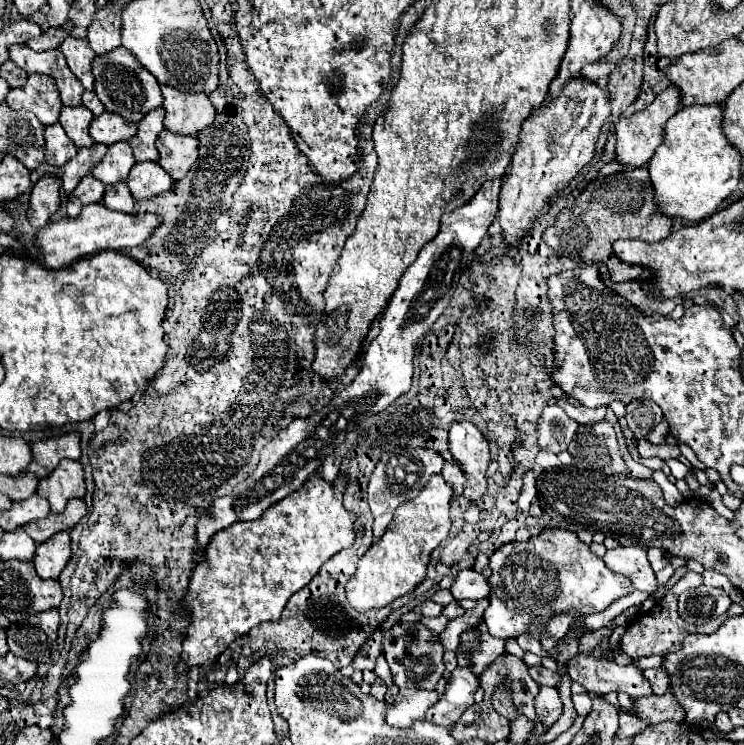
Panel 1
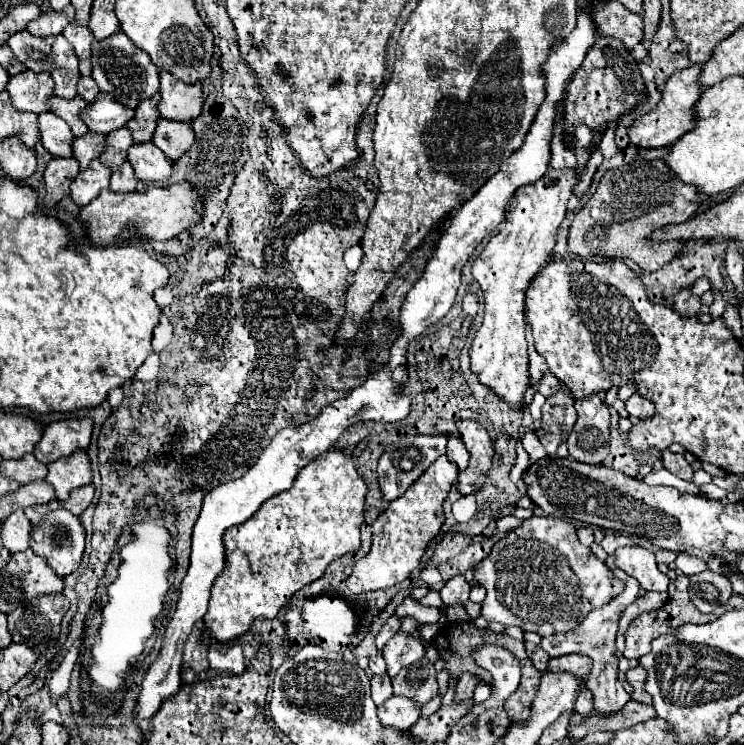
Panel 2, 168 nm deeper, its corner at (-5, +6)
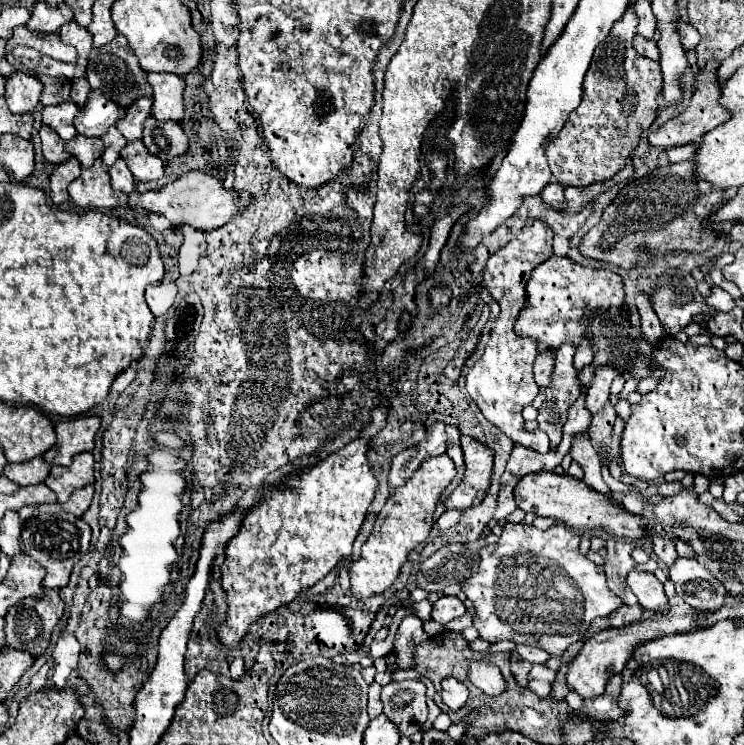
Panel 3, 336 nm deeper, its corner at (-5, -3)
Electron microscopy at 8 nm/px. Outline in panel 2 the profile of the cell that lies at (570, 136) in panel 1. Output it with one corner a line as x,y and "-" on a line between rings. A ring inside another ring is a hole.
584,124
576,126
574,138
572,138
572,150
574,150
574,156
578,160
578,166
568,168
568,170
550,168
538,182
522,186
522,190
518,190
518,194
514,194
512,200
508,202
510,206
506,206
506,218
504,218
502,230
490,238
490,242
486,244
486,248
478,256
478,260
472,264
472,274
478,280
482,292
484,292
484,302
486,302
484,322
482,322
480,330
476,332
476,338
474,338
472,348
470,348
472,372
480,378
482,384
490,386
500,398
504,398
514,408
526,404
524,396
526,396
526,390
530,386
528,340
526,340
526,322
524,322
524,294
526,294
526,288
530,286
532,278
544,268
544,264
546,264
546,260
556,244
556,230
566,216
566,204
568,204
570,196
574,194
574,186
580,182
580,176
584,174
584,168
592,156
592,150
594,150
592,138
594,138
594,130
590,130

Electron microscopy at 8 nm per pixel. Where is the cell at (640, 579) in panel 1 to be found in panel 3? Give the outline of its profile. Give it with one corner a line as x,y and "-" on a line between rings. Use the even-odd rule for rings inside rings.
632,569
626,581
644,609
650,609
654,613
668,611
668,597
664,595
664,585
654,577
654,573

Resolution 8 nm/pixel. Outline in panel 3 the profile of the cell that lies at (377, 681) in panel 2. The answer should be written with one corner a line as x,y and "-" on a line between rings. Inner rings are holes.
372,683
370,685
370,695
368,695
368,715
370,719
378,717
382,713
382,701
380,701
380,685

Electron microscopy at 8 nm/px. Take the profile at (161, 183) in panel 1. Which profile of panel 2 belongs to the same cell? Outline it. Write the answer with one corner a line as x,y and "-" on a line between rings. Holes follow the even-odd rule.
152,142
132,144
128,162
132,164
136,178
142,182
162,182
170,178
172,172
172,162

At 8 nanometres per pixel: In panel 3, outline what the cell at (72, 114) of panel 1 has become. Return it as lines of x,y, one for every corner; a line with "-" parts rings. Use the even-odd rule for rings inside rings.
64,101
60,105
54,107
44,107
42,109
42,121
56,131
64,141
70,141
76,137
76,129
74,129
74,115
76,115
78,107
72,101

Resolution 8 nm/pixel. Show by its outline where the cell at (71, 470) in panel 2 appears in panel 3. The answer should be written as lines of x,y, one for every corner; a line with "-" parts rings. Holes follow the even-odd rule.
92,453
74,455
70,467
54,465
44,483
56,493
60,503
66,503
74,489
94,483
94,457
92,457

